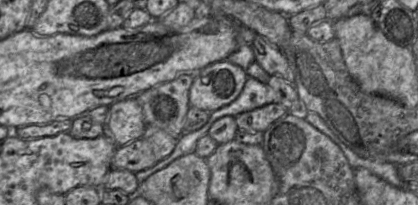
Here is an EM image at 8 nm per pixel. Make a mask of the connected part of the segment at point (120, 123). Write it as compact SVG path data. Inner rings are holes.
M136 97L113 103L104 124L106 133L118 146L126 145L142 138L146 123L143 111Z

